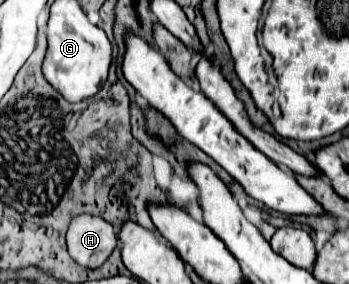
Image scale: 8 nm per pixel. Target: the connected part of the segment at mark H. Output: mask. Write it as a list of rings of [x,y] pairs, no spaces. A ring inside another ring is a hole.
[[[77,216],[69,226],[67,246],[79,266],[101,268],[117,246],[117,232],[97,216]]]

